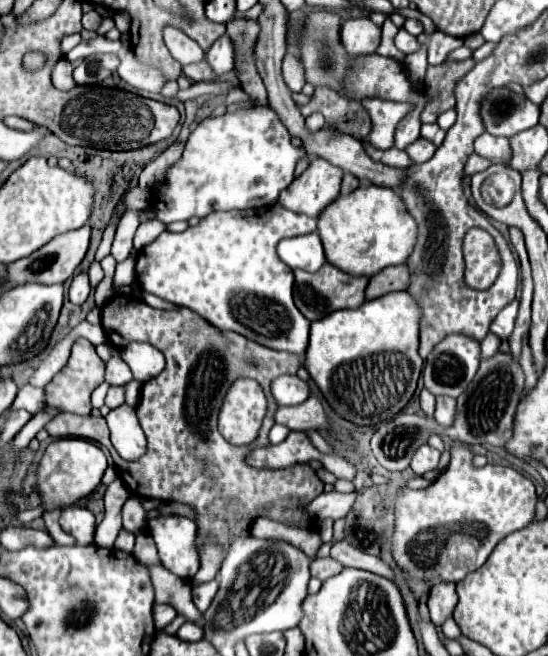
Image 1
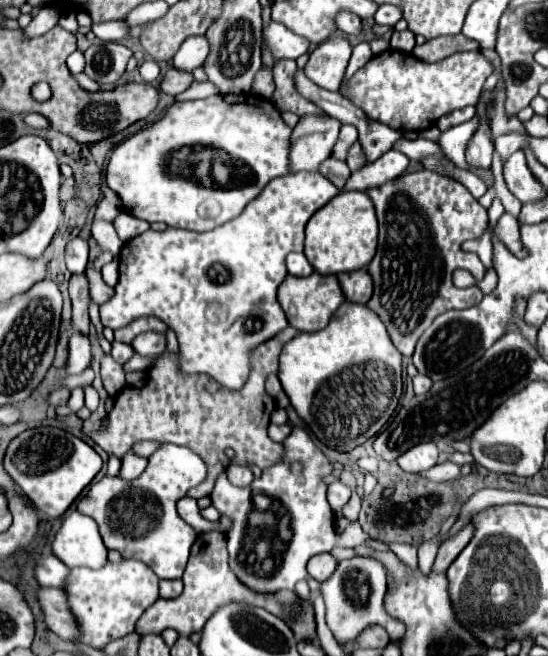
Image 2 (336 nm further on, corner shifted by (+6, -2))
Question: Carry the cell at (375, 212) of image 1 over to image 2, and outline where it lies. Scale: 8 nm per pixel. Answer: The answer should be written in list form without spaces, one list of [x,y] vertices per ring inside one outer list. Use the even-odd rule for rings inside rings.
[[[340,192],[328,206],[322,206],[306,226],[304,256],[318,274],[340,274],[366,268],[376,254],[378,222],[374,204],[366,192]]]

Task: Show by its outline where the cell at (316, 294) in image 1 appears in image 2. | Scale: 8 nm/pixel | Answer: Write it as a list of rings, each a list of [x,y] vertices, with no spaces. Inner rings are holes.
[[[312,272],[306,278],[286,276],[278,288],[278,302],[286,312],[290,326],[294,326],[298,332],[316,332],[330,322],[336,308],[344,302],[344,294],[336,276],[322,276],[318,272]]]

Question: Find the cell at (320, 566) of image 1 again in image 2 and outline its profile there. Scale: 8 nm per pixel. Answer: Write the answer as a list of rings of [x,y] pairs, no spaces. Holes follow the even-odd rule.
[[[328,552],[316,554],[312,560],[308,560],[308,574],[318,582],[324,582],[326,578],[330,578],[334,570],[336,570],[336,560]]]

